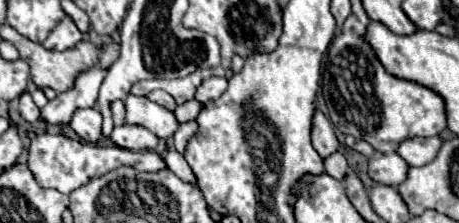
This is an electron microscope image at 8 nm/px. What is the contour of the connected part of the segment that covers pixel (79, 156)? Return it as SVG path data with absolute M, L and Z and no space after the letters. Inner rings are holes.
M37 135L29 145L29 161L27 161L31 173L35 175L37 183L41 187L53 187L61 193L71 193L89 179L97 175L105 175L105 171L111 171L113 167L129 165L137 171L159 171L165 167L165 161L155 151L129 151L117 145L87 145L73 139L67 139L65 135Z

